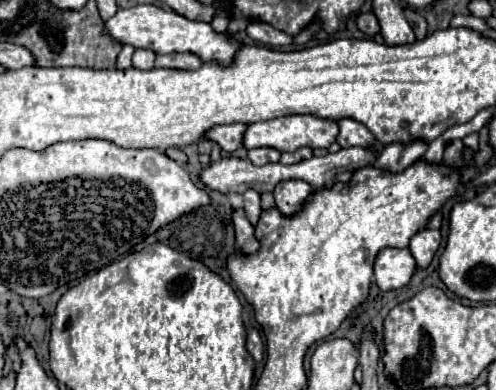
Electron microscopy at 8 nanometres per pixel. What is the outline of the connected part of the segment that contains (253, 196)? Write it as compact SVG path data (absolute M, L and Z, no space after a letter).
M246 191L244 193L244 213L246 213L246 219L256 227L258 219L260 219L260 193L256 191Z

